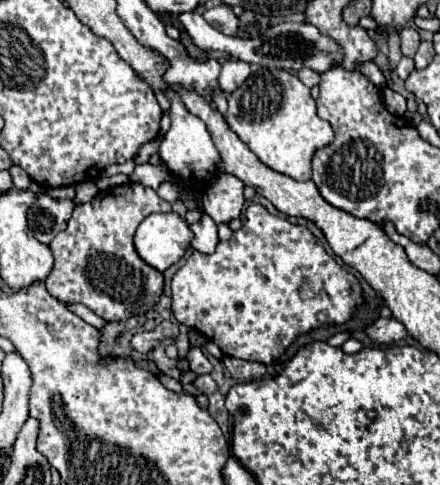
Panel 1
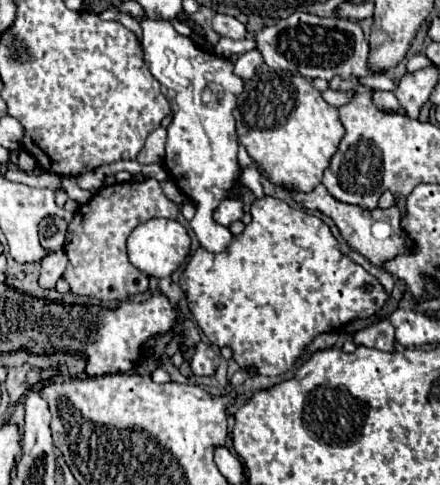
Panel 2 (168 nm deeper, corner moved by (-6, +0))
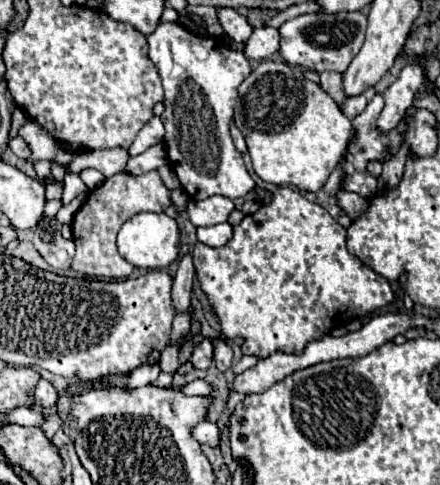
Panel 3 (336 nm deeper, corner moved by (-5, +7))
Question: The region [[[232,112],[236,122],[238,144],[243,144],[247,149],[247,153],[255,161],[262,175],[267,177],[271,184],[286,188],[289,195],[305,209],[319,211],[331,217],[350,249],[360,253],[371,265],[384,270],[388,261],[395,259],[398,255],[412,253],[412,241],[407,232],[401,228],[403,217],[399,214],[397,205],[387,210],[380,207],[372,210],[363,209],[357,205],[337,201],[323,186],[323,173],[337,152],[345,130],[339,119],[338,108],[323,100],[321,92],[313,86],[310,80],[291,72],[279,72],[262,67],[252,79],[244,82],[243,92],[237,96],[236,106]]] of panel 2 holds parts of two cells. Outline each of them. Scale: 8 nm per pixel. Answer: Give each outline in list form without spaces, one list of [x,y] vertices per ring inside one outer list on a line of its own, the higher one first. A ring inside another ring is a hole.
[[[262,67],[252,79],[244,82],[243,92],[237,96],[232,112],[236,122],[238,144],[243,144],[251,159],[255,161],[256,167],[271,184],[283,188],[309,192],[322,184],[325,168],[329,167],[329,162],[345,135],[338,108],[323,100],[321,92],[310,80],[302,75],[279,72],[268,67]]]
[[[323,184],[317,185],[309,192],[291,188],[286,188],[286,191],[305,209],[319,211],[323,215],[331,217],[350,249],[360,253],[371,265],[375,265],[379,269],[385,270],[385,264],[388,261],[395,259],[398,255],[410,254],[413,251],[412,241],[409,239],[407,232],[401,228],[403,217],[399,214],[397,205],[387,210],[380,207],[369,210],[357,205],[348,205],[348,203],[337,201]]]

